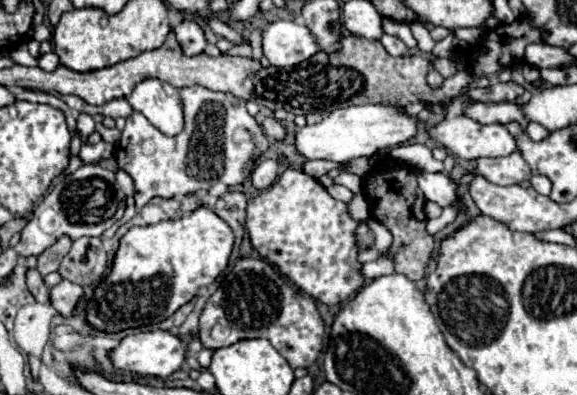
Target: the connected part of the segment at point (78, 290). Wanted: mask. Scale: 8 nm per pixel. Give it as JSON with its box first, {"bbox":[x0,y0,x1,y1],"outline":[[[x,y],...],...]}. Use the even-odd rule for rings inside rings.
{"bbox":[50,280,84,318],"outline":[[[62,280],[58,286],[54,286],[50,290],[50,302],[52,306],[64,316],[64,318],[70,318],[72,312],[76,310],[76,304],[80,302],[84,290],[82,286],[70,282],[70,280]]]}

